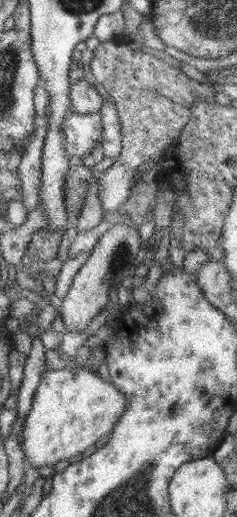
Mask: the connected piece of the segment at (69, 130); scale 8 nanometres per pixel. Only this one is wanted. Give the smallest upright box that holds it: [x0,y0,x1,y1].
[61,111,102,158]

